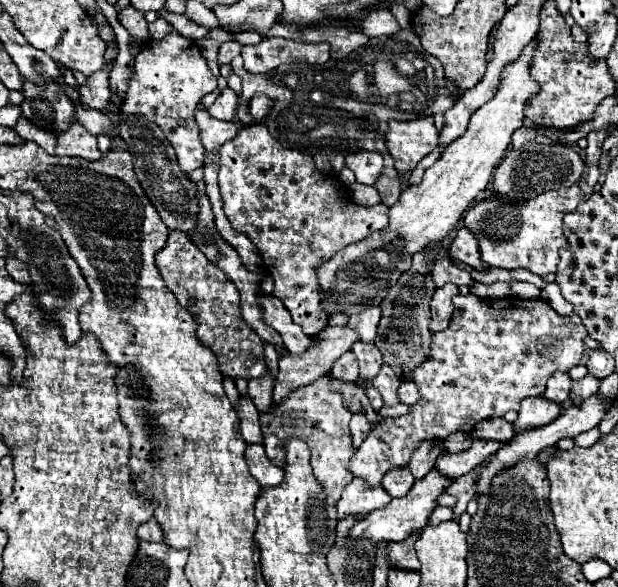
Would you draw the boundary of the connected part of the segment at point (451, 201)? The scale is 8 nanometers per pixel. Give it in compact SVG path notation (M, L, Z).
M536 40L524 48L516 62L506 66L496 96L472 114L468 130L442 152L436 164L426 168L422 182L408 186L402 192L400 200L390 208L388 228L346 246L318 268L320 298L324 310L328 310L328 316L338 312L352 316L368 306L378 306L388 294L386 290L396 284L400 274L410 270L412 254L444 240L468 210L470 202L488 186L492 170L500 164L506 148L510 146L510 136L522 126L522 106L540 90L528 74L534 46Z

